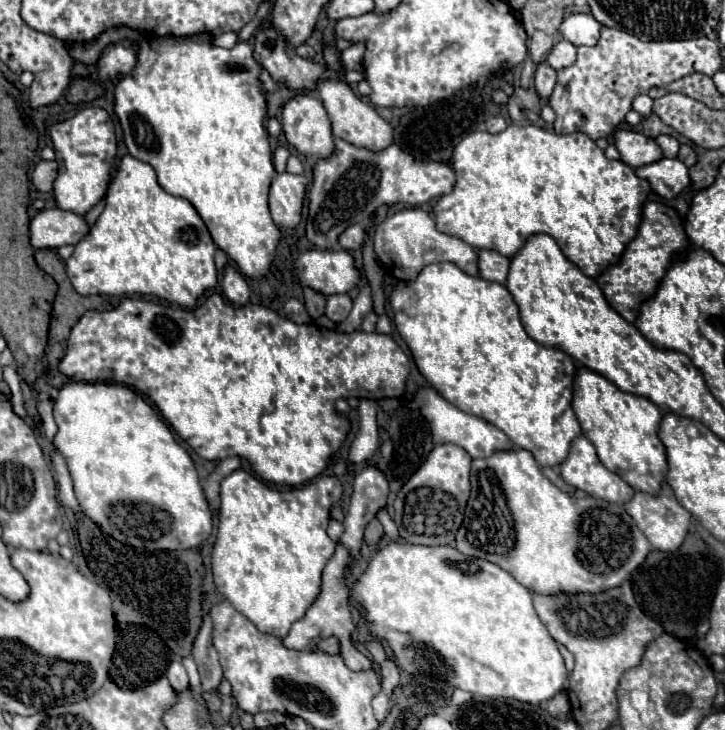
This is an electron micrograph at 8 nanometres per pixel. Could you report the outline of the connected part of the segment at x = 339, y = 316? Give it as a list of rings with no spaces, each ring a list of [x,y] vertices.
[[[343,293],[343,295],[329,295],[327,297],[325,317],[329,317],[333,323],[345,321],[349,311],[351,311],[351,297],[347,293]]]

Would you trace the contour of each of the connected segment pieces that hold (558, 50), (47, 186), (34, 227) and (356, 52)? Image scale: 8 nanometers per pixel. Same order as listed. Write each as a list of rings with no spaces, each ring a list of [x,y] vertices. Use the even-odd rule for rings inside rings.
[[[559,41],[557,45],[553,45],[553,49],[549,51],[547,55],[547,63],[553,67],[553,69],[561,69],[561,67],[569,67],[577,57],[577,49],[573,43],[569,41]]]
[[[39,161],[31,173],[31,183],[35,185],[37,191],[51,191],[53,189],[53,181],[57,177],[57,161]]]
[[[43,209],[29,225],[29,241],[33,249],[57,249],[61,245],[75,245],[89,233],[85,217],[63,209]]]
[[[357,43],[357,45],[351,45],[349,49],[345,49],[341,53],[341,63],[347,71],[361,71],[361,61],[363,61],[363,45]]]

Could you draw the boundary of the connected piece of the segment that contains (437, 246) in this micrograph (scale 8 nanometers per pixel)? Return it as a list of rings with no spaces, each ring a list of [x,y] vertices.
[[[415,207],[415,209],[401,209],[395,215],[387,217],[375,231],[375,253],[387,273],[391,273],[395,279],[415,279],[421,267],[429,263],[441,263],[441,261],[451,261],[459,269],[463,269],[469,275],[479,275],[477,271],[477,253],[471,245],[465,241],[445,235],[435,229],[433,217]]]

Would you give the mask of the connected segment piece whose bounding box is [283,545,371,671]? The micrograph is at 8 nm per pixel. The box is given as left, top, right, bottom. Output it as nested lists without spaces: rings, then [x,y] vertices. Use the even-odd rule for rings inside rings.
[[[337,545],[335,555],[329,559],[329,563],[323,569],[323,577],[321,577],[321,593],[315,599],[315,603],[307,609],[305,617],[299,619],[297,623],[293,623],[289,635],[283,639],[283,645],[289,649],[299,649],[299,651],[313,651],[317,647],[317,643],[325,637],[337,637],[339,645],[341,645],[341,657],[345,659],[345,665],[353,671],[363,671],[371,667],[371,661],[357,651],[355,647],[355,625],[351,621],[351,613],[349,613],[349,591],[343,579],[345,567],[349,563],[349,551],[341,545]]]

